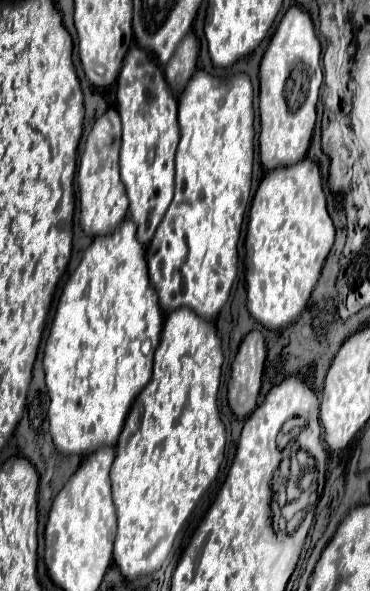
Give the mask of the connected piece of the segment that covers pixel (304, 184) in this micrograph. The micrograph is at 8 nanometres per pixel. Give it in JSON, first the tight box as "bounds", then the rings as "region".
{"bounds":[245,158,335,330],"region":[[[305,158],[289,168],[271,170],[259,184],[249,210],[245,236],[247,310],[269,330],[295,322],[315,288],[333,246],[335,226],[327,214],[319,166]]]}

